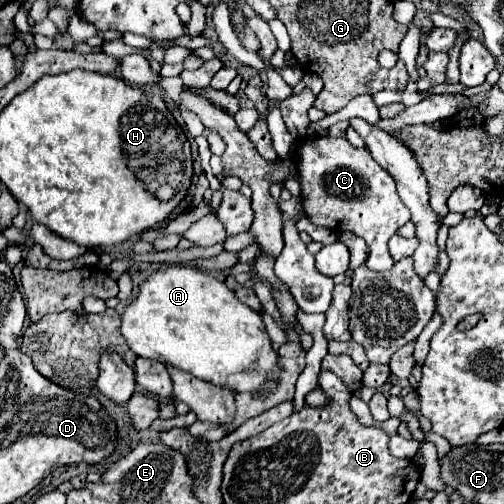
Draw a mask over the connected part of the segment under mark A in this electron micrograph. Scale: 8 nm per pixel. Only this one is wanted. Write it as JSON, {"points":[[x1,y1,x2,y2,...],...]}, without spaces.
{"points":[[192,266,160,268,140,284,138,296,126,306,120,318,122,318,120,332,126,338,130,350,136,352,136,356,168,362,202,380,208,380,216,386,224,386,236,392,258,392,260,388,266,390,276,388,274,382,266,382,266,374,278,372,276,366,278,352,274,350,266,334,262,316,252,312,246,304,242,304,230,288,226,288,210,274,204,274]]}

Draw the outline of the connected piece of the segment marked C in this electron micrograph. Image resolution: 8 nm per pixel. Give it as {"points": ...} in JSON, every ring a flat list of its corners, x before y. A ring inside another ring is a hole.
{"points":[[322,136,304,140,298,146,300,180,302,180,302,206,308,220,316,226,336,228,338,232,354,232,370,246,366,264,376,270,388,270,394,260,388,254,388,240,400,226,410,220,410,210,402,204,394,178,376,164,366,148,354,148,344,136]]}

